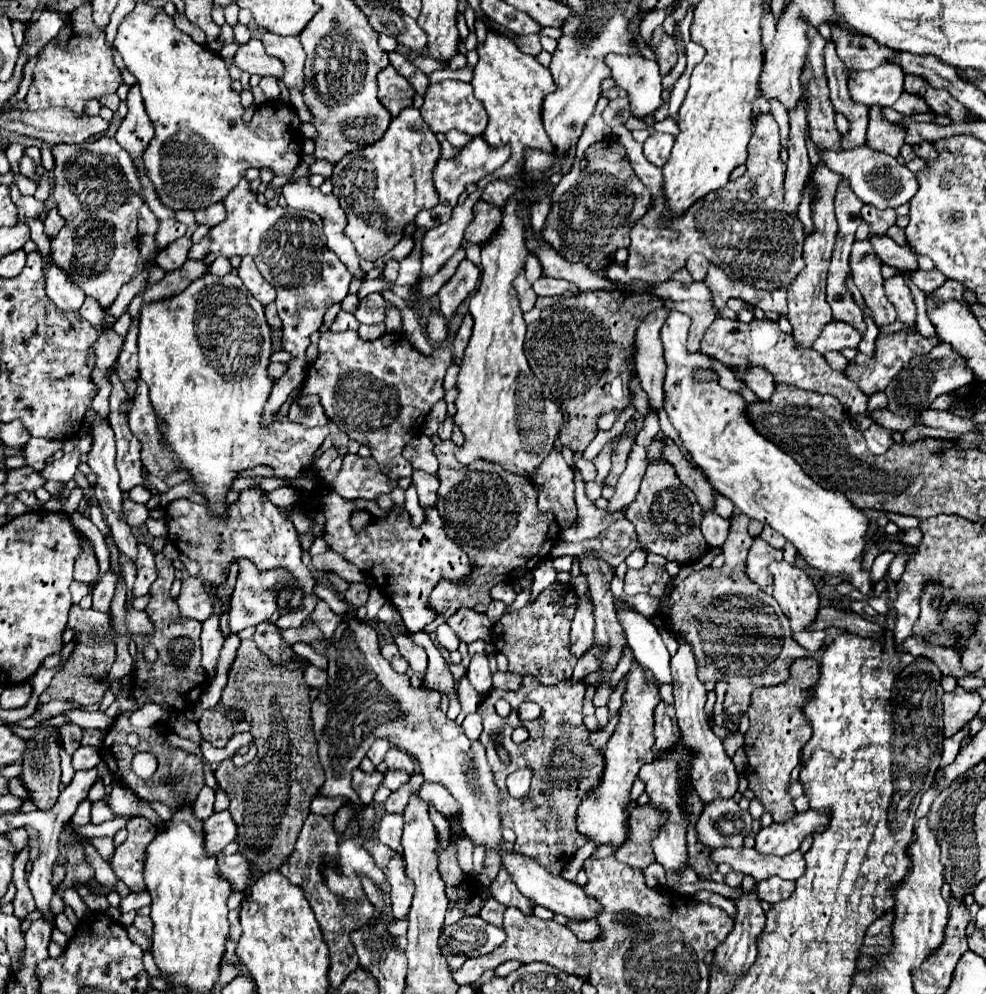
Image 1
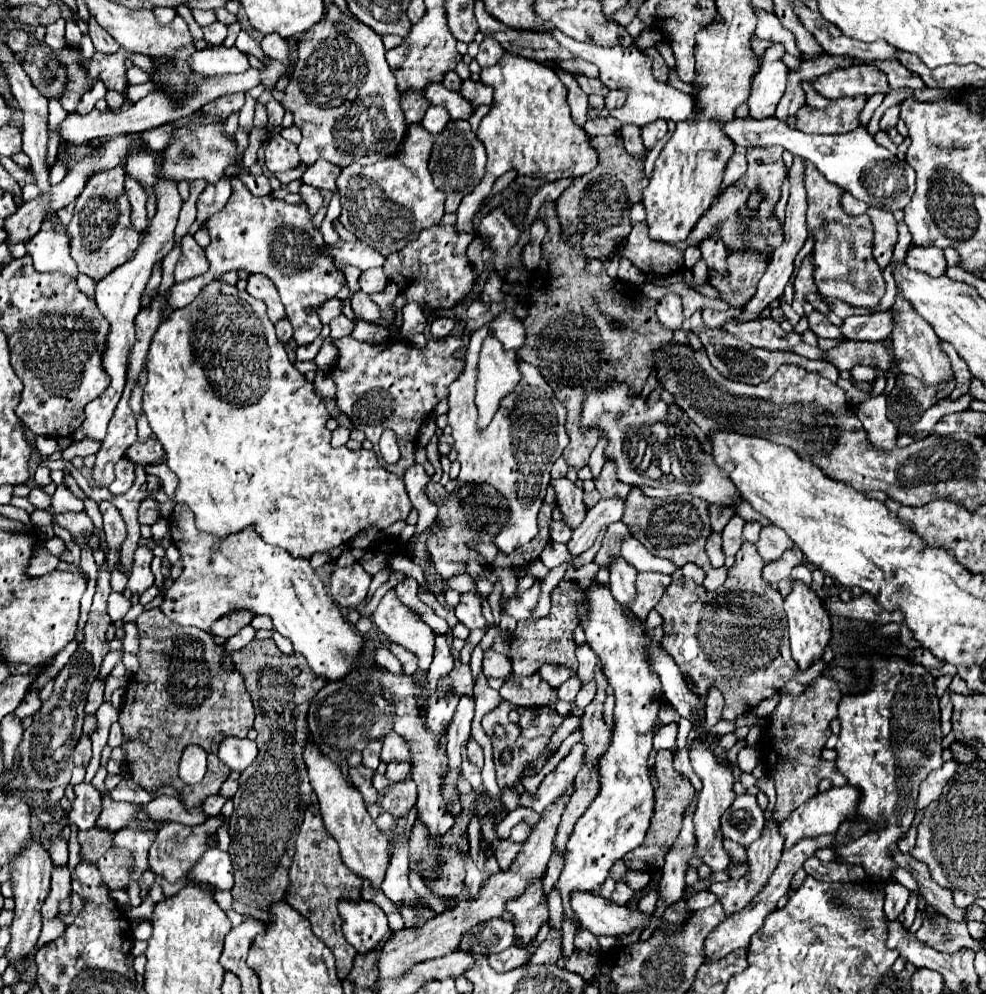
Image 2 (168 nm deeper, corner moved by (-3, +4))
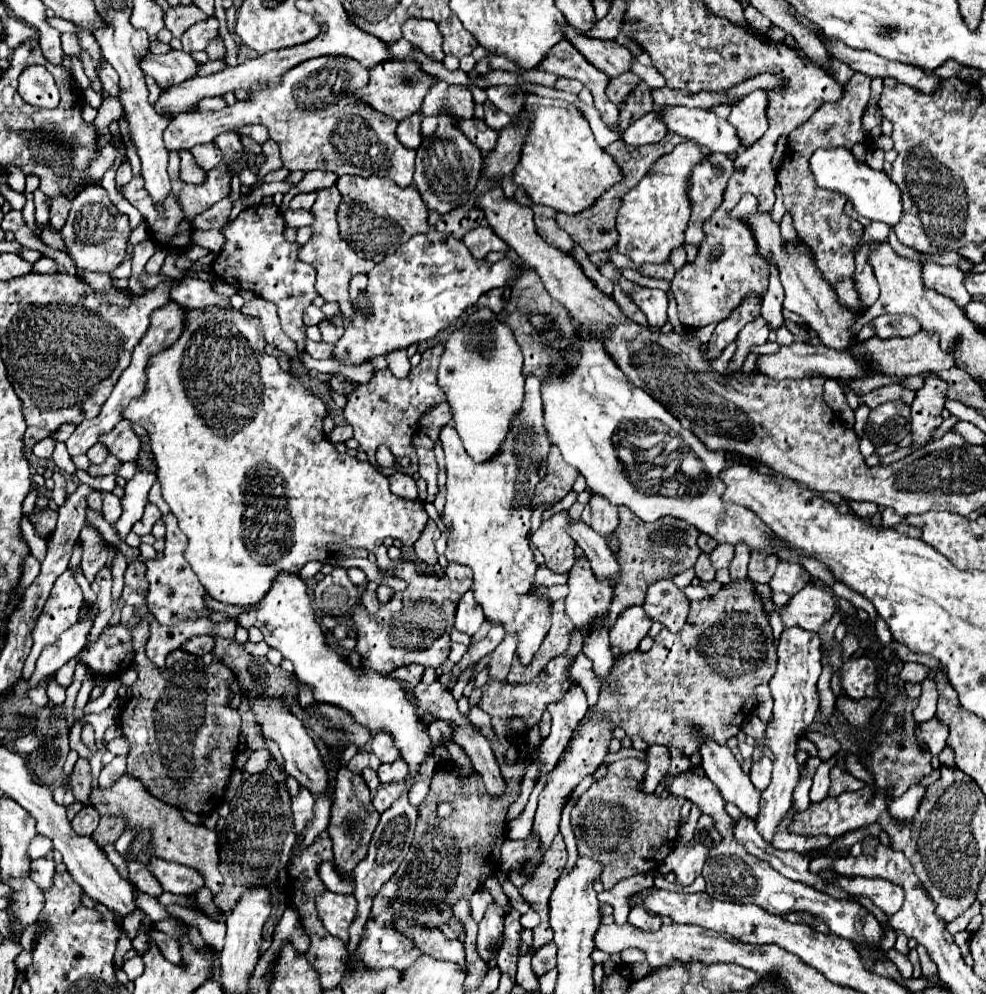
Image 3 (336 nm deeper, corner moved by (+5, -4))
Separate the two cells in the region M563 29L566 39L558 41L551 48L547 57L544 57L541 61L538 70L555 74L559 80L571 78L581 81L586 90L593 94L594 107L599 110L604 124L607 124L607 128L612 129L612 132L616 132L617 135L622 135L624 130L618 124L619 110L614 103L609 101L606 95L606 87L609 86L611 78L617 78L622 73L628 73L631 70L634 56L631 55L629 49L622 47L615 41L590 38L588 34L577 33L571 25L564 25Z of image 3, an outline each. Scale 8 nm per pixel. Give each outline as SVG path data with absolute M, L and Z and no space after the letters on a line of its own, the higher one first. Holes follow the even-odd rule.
M564 25L564 37L585 57L586 61L610 78L617 78L631 70L633 60L631 51L615 41L590 38L580 34L571 25Z
M567 38L558 41L551 48L547 57L544 57L541 61L538 70L555 74L559 80L571 78L581 81L586 90L593 94L594 107L599 110L607 128L612 129L612 132L616 132L617 135L624 133L624 130L618 124L619 110L614 103L609 101L606 95L606 87L609 86L611 78L587 62L574 45L567 41Z

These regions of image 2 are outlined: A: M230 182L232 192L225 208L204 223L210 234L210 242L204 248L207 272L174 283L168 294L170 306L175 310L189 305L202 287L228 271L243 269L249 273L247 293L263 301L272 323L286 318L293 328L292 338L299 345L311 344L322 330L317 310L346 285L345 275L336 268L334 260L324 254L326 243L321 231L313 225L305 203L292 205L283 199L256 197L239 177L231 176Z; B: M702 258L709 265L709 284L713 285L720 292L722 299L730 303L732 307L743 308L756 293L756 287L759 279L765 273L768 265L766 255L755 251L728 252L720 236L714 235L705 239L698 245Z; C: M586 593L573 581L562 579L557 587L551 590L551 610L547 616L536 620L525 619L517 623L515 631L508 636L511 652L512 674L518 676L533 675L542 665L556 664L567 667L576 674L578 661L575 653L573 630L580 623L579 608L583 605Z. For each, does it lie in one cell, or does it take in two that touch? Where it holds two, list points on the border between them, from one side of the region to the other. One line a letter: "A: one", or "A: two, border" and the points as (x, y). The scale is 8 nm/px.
A: two, border (249, 274), (261, 272), (274, 284), (286, 317)
B: two, border (728, 252), (726, 256), (726, 272), (719, 273), (711, 269), (709, 271)
C: one

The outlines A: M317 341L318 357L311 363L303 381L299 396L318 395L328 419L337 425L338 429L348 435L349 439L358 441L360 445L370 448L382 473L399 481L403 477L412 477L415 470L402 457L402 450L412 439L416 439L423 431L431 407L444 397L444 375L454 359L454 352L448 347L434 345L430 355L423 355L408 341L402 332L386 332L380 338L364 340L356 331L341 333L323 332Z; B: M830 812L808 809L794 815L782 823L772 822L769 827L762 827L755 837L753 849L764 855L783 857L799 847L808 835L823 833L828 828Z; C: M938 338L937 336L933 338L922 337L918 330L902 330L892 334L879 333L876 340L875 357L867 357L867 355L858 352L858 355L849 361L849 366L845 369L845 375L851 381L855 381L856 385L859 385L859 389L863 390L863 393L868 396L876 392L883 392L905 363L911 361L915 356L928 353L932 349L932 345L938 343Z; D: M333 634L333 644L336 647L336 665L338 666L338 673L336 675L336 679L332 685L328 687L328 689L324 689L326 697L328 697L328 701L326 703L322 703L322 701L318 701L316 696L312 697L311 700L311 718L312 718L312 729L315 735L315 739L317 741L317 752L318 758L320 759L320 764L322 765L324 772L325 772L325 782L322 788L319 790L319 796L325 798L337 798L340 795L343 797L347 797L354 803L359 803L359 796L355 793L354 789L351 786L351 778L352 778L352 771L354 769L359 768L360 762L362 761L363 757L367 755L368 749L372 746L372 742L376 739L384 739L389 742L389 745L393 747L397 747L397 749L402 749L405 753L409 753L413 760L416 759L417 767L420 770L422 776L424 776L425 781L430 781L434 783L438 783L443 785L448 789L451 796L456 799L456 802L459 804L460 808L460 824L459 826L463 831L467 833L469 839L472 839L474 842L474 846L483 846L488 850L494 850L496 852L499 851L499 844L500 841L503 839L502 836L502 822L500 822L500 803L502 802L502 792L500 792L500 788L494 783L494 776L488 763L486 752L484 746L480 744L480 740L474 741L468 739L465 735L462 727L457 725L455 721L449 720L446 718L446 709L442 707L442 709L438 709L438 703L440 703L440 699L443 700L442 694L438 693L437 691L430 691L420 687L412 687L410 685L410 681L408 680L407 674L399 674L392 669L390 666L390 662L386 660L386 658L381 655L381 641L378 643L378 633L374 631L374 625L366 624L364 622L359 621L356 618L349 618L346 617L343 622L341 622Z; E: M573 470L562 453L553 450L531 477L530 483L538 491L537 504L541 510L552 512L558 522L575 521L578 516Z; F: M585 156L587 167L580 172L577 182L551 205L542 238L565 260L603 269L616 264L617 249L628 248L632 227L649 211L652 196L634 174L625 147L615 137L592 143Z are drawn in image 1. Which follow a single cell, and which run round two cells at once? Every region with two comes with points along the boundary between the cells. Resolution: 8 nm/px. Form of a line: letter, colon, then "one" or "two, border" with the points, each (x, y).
A: one
B: one
C: one
D: one
E: one
F: one

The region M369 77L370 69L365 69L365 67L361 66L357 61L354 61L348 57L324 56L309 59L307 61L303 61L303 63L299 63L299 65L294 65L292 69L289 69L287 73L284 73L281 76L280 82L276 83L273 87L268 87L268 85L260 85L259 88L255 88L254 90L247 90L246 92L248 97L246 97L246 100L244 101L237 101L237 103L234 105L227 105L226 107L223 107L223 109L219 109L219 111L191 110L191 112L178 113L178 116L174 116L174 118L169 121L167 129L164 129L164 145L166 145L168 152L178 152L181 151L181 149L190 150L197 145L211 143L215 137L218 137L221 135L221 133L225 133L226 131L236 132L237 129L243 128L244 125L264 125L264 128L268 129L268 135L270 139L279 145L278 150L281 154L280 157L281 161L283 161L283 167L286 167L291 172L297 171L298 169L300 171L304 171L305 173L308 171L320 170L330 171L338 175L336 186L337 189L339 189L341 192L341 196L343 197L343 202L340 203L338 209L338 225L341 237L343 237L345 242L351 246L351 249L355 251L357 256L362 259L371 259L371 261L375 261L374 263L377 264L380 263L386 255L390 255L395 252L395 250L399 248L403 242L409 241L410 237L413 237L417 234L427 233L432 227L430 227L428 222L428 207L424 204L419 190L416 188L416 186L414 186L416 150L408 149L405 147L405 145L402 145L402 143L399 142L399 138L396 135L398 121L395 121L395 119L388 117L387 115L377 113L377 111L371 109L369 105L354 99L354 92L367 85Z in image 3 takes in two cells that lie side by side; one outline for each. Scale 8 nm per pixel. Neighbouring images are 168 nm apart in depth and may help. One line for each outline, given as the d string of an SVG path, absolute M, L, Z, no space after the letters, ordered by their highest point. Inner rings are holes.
M316 57L294 65L281 76L280 82L273 87L260 85L254 90L247 90L246 100L227 105L219 111L199 111L178 113L169 121L163 132L164 145L168 152L181 149L190 150L197 145L211 143L221 133L236 132L244 125L261 124L268 129L268 135L277 143L283 167L289 171L320 170L330 171L338 176L358 175L363 179L380 177L395 181L400 187L414 186L416 150L408 149L399 142L396 135L398 121L371 109L369 105L354 99L354 92L368 83L370 69L365 69L357 61L348 57Z
M358 175L338 176L336 186L343 197L338 209L341 237L362 259L380 263L410 237L432 228L428 222L428 207L416 186L403 188L391 179L375 176L363 179Z

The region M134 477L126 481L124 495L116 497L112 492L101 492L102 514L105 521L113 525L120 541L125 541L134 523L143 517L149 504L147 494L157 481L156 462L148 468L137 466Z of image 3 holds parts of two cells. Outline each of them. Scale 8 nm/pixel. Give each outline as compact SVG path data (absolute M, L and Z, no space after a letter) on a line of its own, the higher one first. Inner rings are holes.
M153 461L148 468L137 466L136 470L134 477L126 481L124 495L120 497L121 516L113 525L120 541L125 541L134 523L143 517L145 506L149 504L147 494L157 481L156 462Z
M101 492L102 496L102 509L100 513L102 514L105 521L114 525L121 516L121 499L116 497L112 492Z

